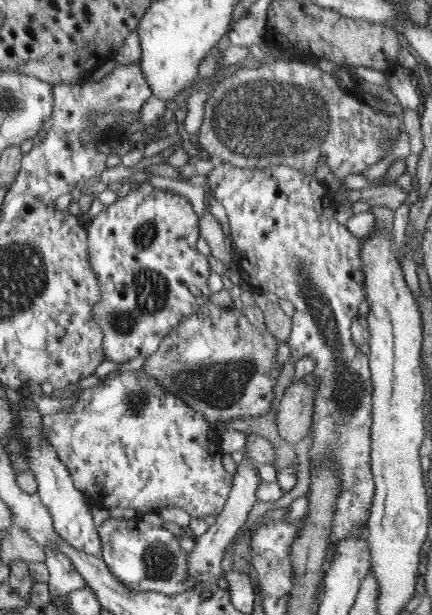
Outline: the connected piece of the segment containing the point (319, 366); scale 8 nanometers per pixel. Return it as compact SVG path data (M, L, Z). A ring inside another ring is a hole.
M216 161L214 169L210 171L207 181L214 190L214 196L216 200L222 203L225 208L225 214L228 217L230 232L232 240L234 240L233 247L233 261L237 264L238 273L241 277L241 282L244 282L250 286L251 290L259 293L274 293L279 299L285 299L290 301L296 309L296 314L291 318L291 334L286 344L290 349L290 357L293 363L304 356L309 356L314 362L313 376L315 375L320 379L319 385L314 385L315 392L315 412L312 414L312 431L313 431L313 444L309 449L309 463L310 467L316 467L324 455L330 455L334 461L334 467L339 469L339 478L342 481L343 488L340 492L339 499L336 500L336 512L335 520L332 524L332 539L334 541L347 540L349 536L353 538L359 538L359 534L362 532L362 523L367 521L372 506L373 496L375 492L375 486L371 473L371 424L372 424L372 406L373 406L373 384L372 374L369 366L369 357L360 351L360 346L353 342L351 336L351 325L353 321L358 318L358 305L365 300L365 293L363 292L363 273L361 270L360 259L360 247L364 243L365 237L358 237L350 230L346 230L346 226L342 226L338 220L336 220L336 210L338 210L338 203L336 203L335 191L328 189L325 185L322 185L316 178L314 173L305 173L301 169L296 169L289 165L280 165L279 167L270 167L265 169L253 169L253 168L240 168L236 164L230 162Z

